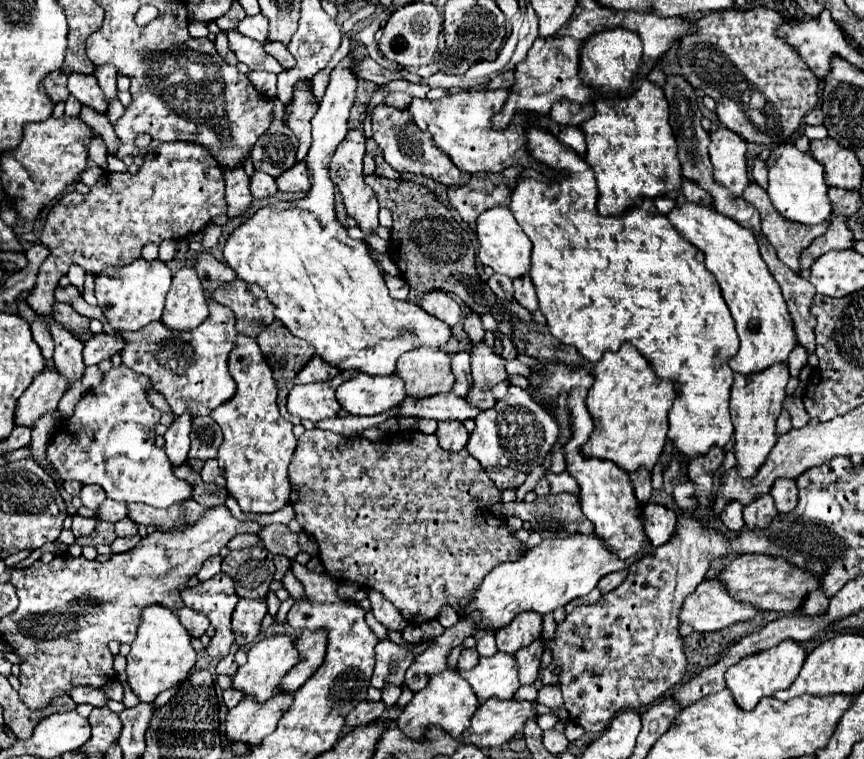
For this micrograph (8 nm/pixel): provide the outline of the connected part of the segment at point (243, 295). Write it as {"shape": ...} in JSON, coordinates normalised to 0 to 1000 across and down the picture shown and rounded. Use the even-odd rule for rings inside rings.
{"shape":[[[271,366],[269,372],[255,377],[250,385],[236,385],[236,390],[250,395],[257,403],[264,403],[271,411],[273,435],[278,440],[296,445],[306,435],[306,427],[299,427],[294,422],[296,387],[292,387],[287,372],[282,372],[278,366]]]}

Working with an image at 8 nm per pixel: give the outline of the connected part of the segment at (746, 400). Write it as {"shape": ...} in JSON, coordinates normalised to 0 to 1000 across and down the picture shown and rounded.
{"shape":[[[891,485],[889,490],[880,490],[880,495],[852,495],[847,506],[845,522],[845,543],[850,559],[850,601],[852,601],[852,619],[859,630],[875,627],[877,617],[884,611],[889,596],[896,590],[900,572],[898,572],[898,553],[905,540],[905,530],[910,524],[910,503],[914,493],[912,485]]]}

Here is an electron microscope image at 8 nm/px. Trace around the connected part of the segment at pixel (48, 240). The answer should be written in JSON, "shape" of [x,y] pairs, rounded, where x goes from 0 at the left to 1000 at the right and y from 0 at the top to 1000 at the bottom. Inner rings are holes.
{"shape":[[[213,187],[176,195],[157,229],[123,227],[102,256],[74,256],[53,285],[46,319],[58,335],[46,348],[42,379],[30,393],[46,411],[37,427],[37,445],[46,456],[51,474],[58,474],[63,464],[60,443],[53,432],[53,422],[61,420],[63,383],[83,348],[95,350],[100,361],[109,364],[118,361],[125,350],[148,350],[162,340],[171,319],[185,321],[188,316],[211,316],[218,308],[229,308],[255,282],[262,282],[259,229],[236,195]]]}

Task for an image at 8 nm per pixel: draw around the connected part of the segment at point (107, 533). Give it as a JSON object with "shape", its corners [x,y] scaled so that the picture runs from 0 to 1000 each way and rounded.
{"shape":[[[113,688],[111,696],[109,696],[109,701],[104,706],[91,708],[88,710],[88,715],[94,721],[111,721],[118,717],[130,717],[132,709],[134,709],[132,690],[127,690],[127,688]]]}

